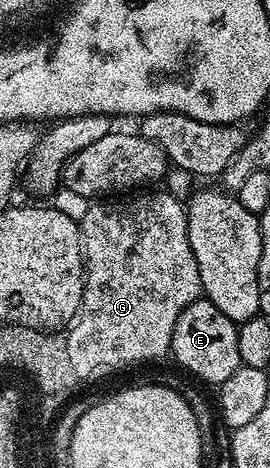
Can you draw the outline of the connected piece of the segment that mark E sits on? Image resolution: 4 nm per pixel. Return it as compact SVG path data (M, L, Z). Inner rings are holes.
M199 298L187 305L175 322L171 338L171 356L191 375L198 376L213 386L220 386L224 380L231 378L231 374L235 374L237 368L242 367L237 324L227 318L227 314L219 310L219 306L215 306L210 300Z

